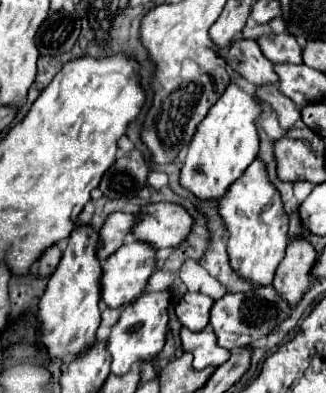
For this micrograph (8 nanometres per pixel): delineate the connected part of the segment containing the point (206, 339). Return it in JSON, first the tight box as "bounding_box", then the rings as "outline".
{"bounding_box":[180,327,230,369],"outline":[[[186,327],[180,329],[180,339],[182,339],[182,347],[184,351],[194,355],[194,369],[204,369],[208,365],[222,365],[228,357],[230,351],[218,347],[216,337],[210,329],[202,329],[202,331],[190,331]]]}

